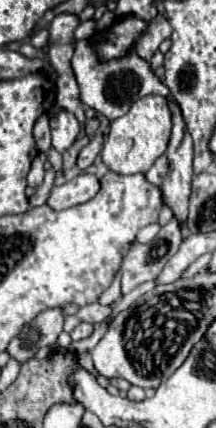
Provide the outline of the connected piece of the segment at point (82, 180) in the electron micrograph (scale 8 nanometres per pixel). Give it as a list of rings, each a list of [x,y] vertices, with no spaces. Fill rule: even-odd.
[[[78,175],[60,187],[54,185],[46,203],[54,211],[62,211],[90,201],[98,193],[98,189],[100,189],[100,181],[96,175]]]

